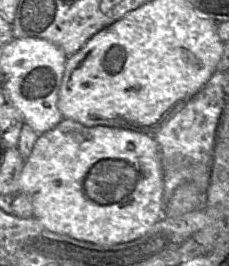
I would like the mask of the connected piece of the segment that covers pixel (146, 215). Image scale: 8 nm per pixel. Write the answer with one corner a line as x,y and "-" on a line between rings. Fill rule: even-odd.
63,118
57,126
38,136
30,156
25,159
19,179
19,192
30,197
33,205
33,216
52,232
99,245
126,243
143,236
163,217
164,170
160,148
154,135
104,125
87,127
73,120

